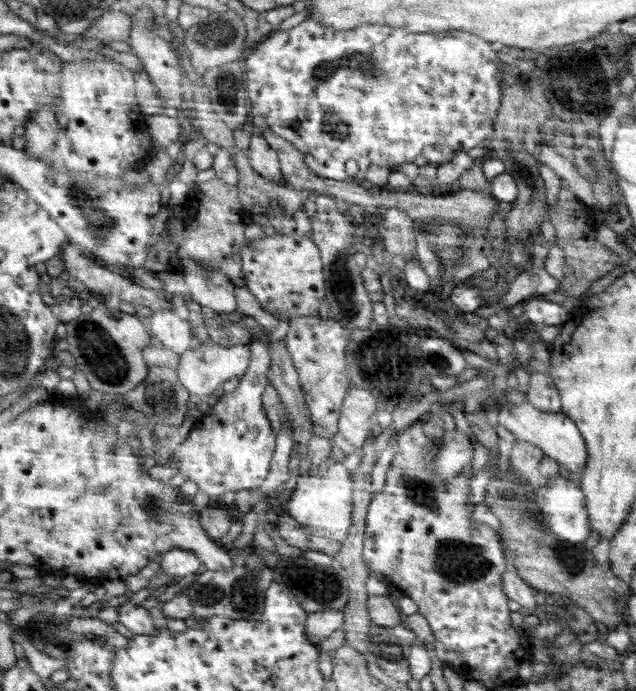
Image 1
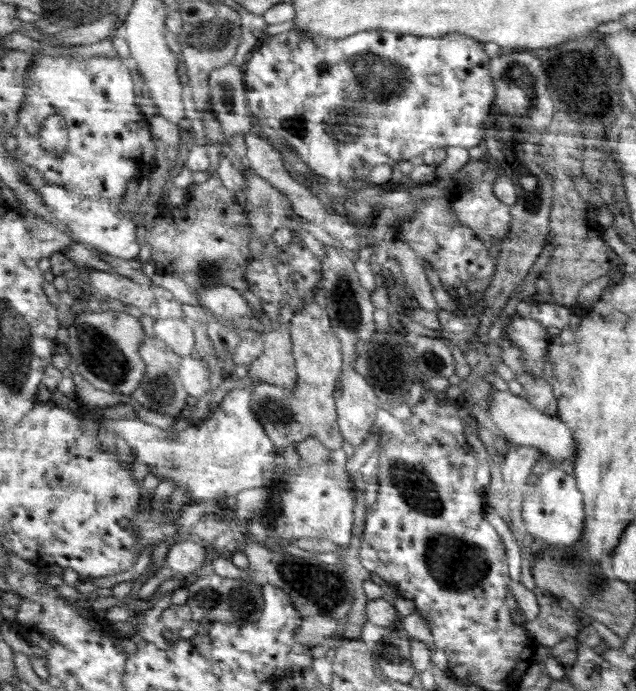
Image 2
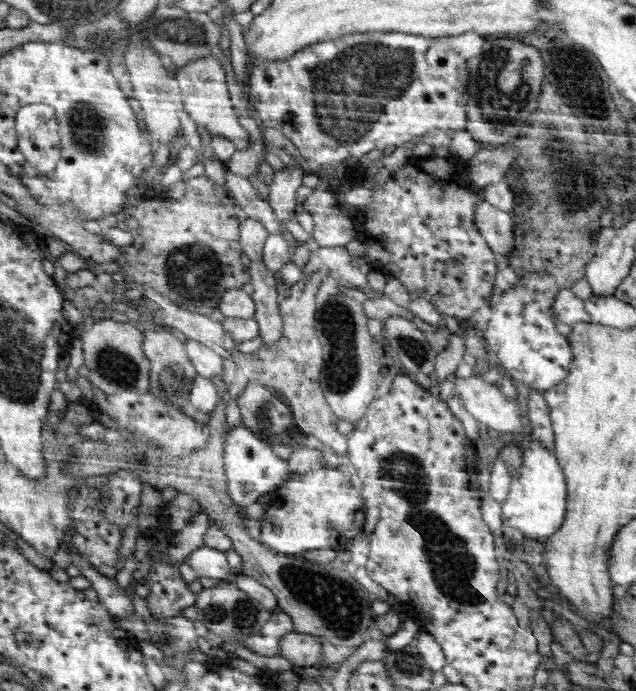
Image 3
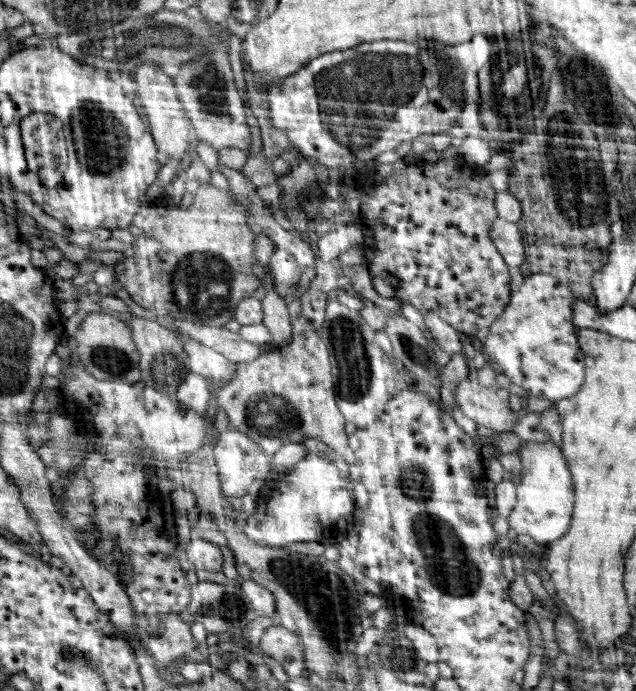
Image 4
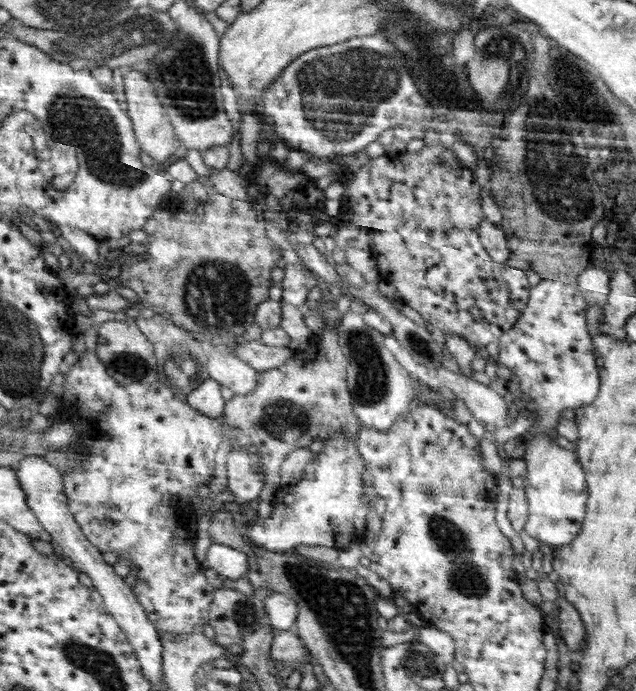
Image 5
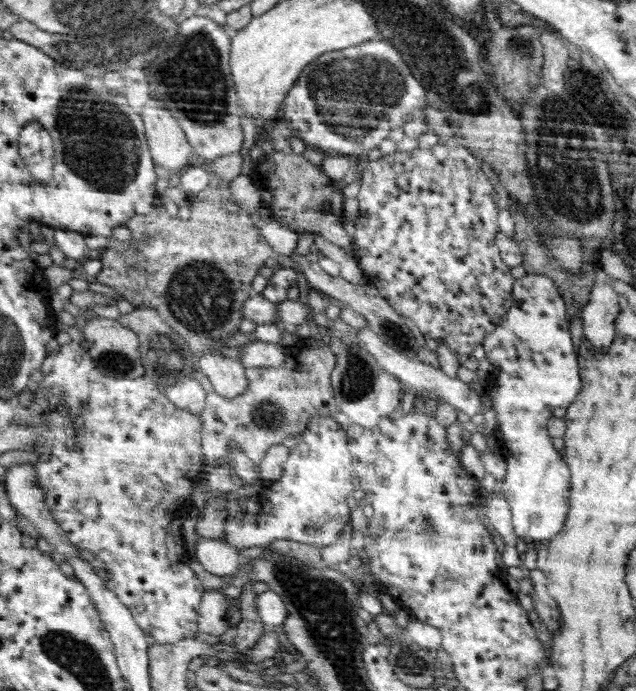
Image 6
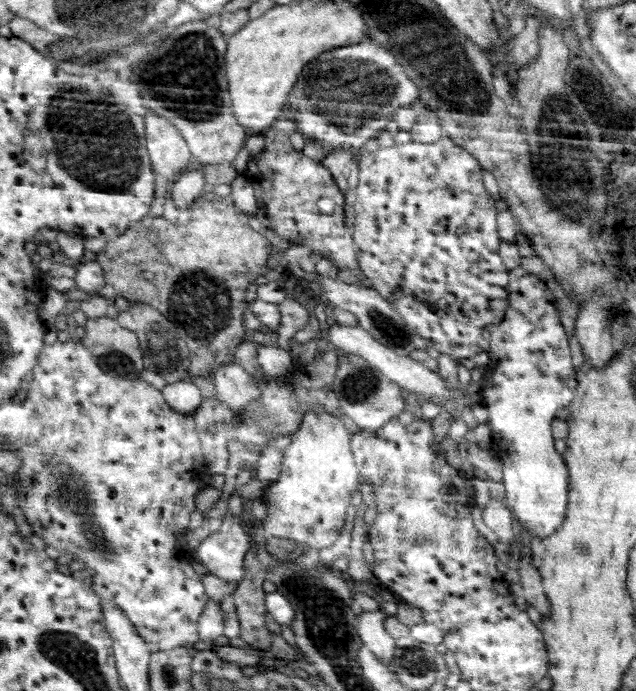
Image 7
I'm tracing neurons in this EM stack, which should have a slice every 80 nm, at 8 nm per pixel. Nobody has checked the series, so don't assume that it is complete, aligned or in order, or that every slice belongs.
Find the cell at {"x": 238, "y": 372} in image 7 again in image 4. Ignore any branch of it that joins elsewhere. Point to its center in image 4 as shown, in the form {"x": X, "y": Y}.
{"x": 204, "y": 361}

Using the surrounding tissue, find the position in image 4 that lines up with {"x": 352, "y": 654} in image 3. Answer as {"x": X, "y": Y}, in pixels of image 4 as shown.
{"x": 343, "y": 647}

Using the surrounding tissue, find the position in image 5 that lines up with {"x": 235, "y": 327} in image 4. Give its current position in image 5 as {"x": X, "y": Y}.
{"x": 250, "y": 331}

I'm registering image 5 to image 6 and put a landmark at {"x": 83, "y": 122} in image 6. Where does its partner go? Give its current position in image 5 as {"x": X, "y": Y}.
{"x": 68, "y": 118}

